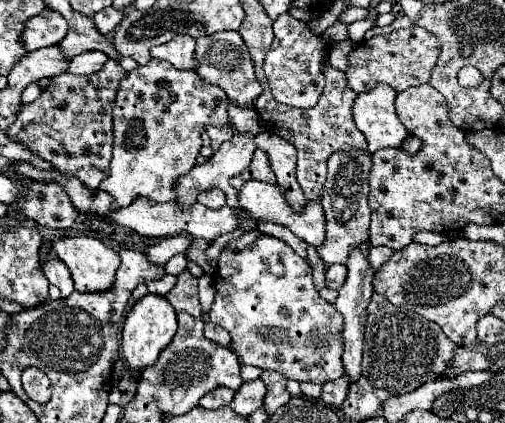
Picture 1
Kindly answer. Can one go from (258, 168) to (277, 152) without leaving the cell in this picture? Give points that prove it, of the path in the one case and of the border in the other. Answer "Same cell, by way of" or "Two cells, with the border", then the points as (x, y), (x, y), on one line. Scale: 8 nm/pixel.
Two cells, with the border (256, 148), (266, 153), (266, 158), (268, 158), (274, 178), (276, 178), (276, 184)

